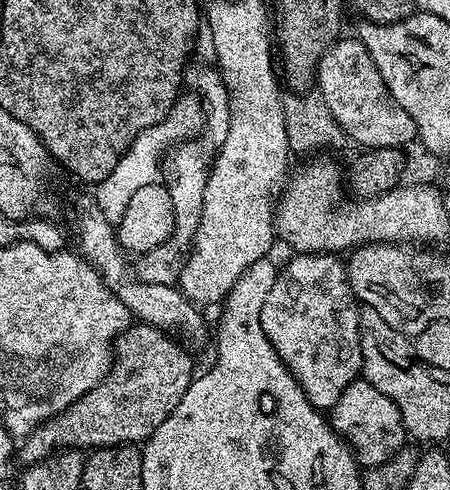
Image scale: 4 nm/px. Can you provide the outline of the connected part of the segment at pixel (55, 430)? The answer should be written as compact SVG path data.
M143 323L129 325L125 333L121 333L114 342L111 371L69 409L43 422L34 432L28 434L21 444L25 445L21 449L19 446L18 457L24 460L25 466L30 466L44 460L45 457L52 456L57 451L66 449L91 451L105 449L108 445L136 445L147 441L148 437L154 435L154 431L158 431L158 427L162 427L162 423L178 407L182 395L186 395L190 387L194 370L192 370L192 357L187 351L189 352L179 340L174 339L173 334L166 333L163 329L156 329L153 325Z

